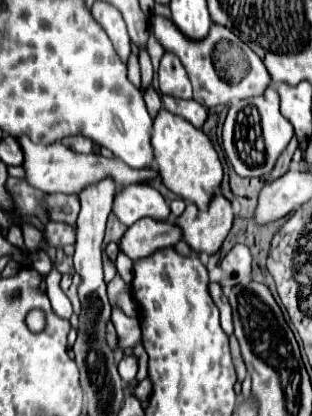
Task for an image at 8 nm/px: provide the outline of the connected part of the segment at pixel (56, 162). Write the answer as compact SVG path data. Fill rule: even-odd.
M20 135L18 143L24 153L22 167L26 173L26 181L44 193L76 193L78 195L84 185L90 185L92 181L100 181L100 177L104 177L104 173L112 173L112 177L116 177L116 185L122 185L122 187L140 183L140 181L146 181L146 179L158 175L154 169L142 169L142 171L128 169L128 165L124 165L120 159L106 159L96 153L90 153L90 155L76 153L76 151L68 149L66 145L62 145L60 141L44 145L44 143L32 143L30 137Z

